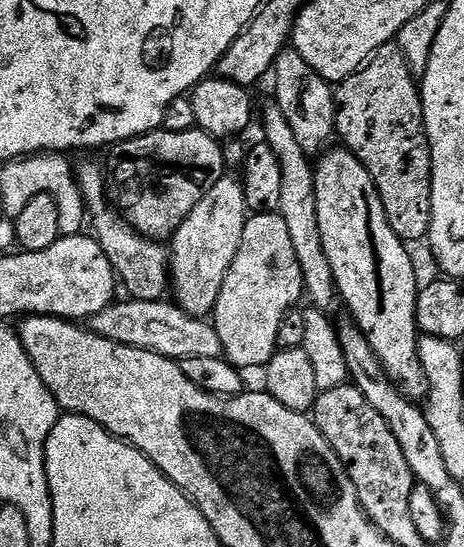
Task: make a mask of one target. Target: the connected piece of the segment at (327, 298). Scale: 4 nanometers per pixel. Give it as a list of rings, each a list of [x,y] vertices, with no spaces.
[[[269,103],[265,109],[264,144],[271,147],[275,159],[279,159],[279,171],[283,171],[283,184],[279,195],[279,212],[283,223],[287,223],[287,231],[291,234],[291,243],[295,247],[295,255],[299,259],[299,267],[303,271],[305,293],[310,297],[312,308],[332,310],[333,300],[338,300],[335,275],[331,271],[331,263],[327,263],[327,251],[323,251],[323,239],[319,239],[319,211],[315,211],[315,165],[310,154],[299,147],[299,139],[291,132],[291,126],[283,116],[283,111],[275,103]]]

